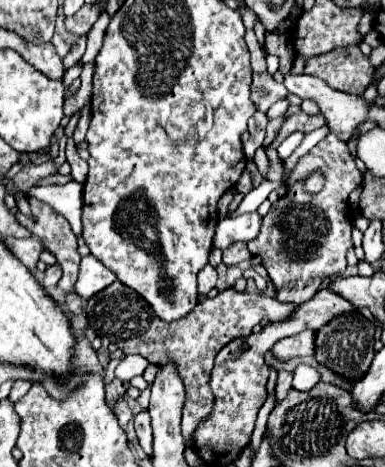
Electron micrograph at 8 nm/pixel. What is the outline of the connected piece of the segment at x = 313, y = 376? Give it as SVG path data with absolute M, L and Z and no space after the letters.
M298 364L296 372L294 372L294 388L296 390L312 390L312 386L318 382L320 382L318 370L314 370L312 366L306 366L306 364Z

